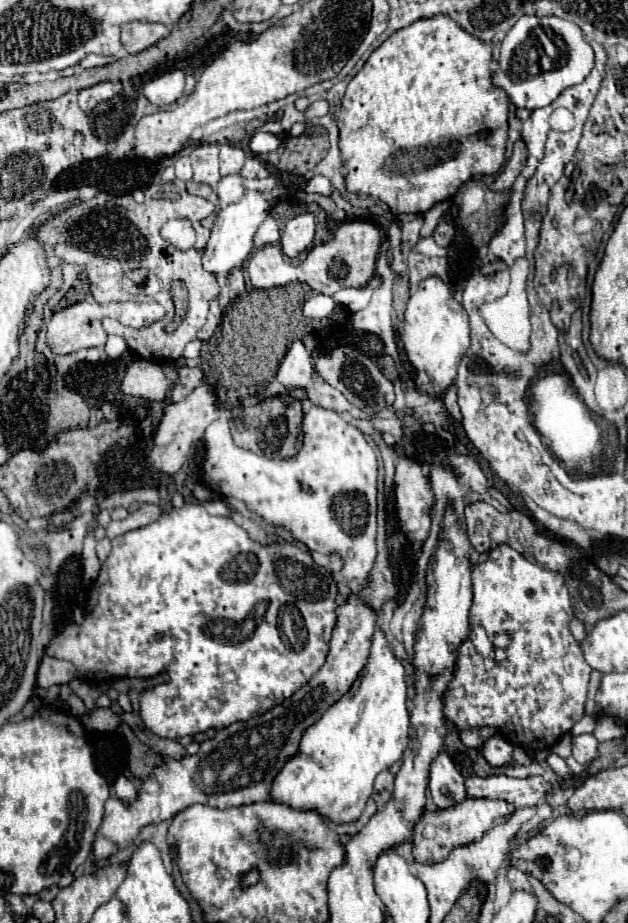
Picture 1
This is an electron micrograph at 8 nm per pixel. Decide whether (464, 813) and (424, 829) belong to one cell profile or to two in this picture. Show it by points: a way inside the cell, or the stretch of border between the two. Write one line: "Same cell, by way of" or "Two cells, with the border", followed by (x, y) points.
Same cell, by way of (441, 818)

